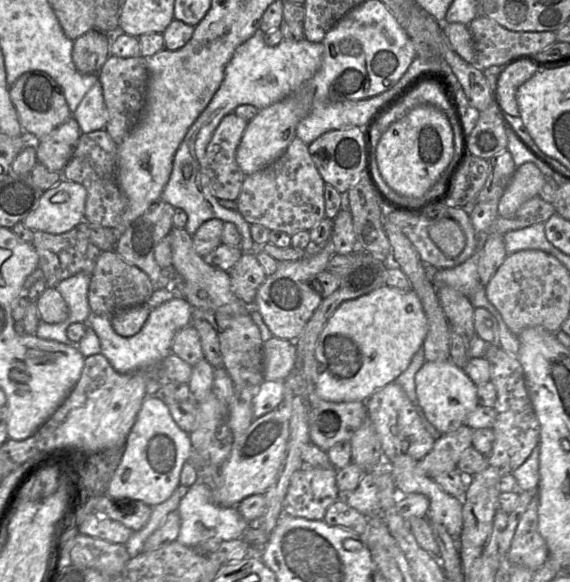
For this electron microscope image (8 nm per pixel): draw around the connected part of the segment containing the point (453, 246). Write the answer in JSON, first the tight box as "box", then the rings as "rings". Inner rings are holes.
{"box":[428,218,464,257],"rings":[[[441,218],[432,222],[428,228],[428,234],[447,257],[458,256],[464,248],[464,233],[459,224],[451,218]]]}

